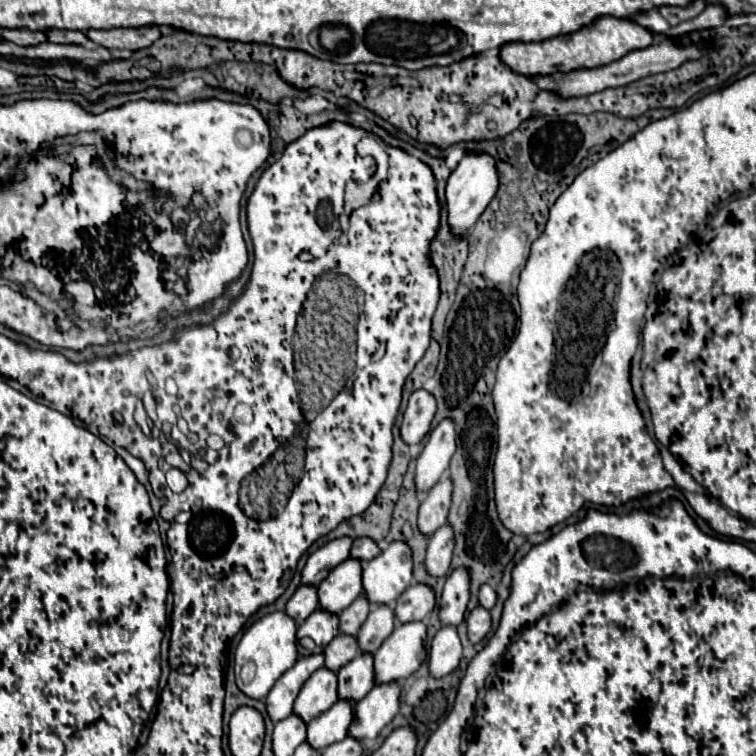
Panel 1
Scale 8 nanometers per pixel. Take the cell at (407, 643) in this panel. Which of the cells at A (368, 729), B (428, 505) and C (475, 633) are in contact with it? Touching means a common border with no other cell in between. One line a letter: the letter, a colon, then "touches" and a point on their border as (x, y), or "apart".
A: touches (389, 682)
B: apart
C: apart

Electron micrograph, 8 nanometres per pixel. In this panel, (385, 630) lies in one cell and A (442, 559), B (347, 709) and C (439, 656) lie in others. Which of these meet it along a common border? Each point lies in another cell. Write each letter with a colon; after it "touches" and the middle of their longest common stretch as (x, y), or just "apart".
A: apart
B: apart
C: apart

